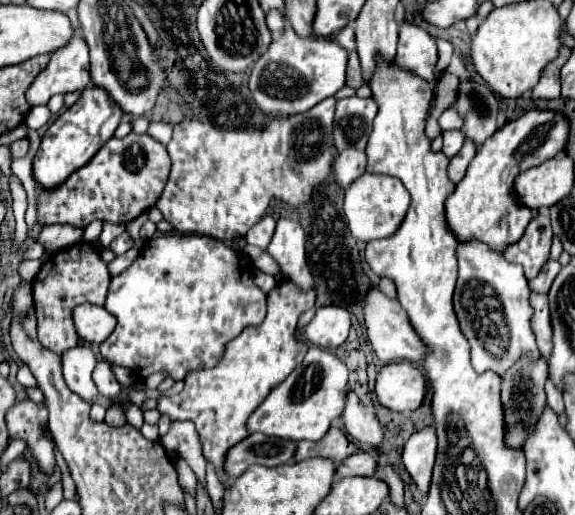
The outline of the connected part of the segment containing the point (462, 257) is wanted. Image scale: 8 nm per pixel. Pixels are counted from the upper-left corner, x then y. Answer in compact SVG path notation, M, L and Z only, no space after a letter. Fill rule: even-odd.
M479 241L461 243L457 247L459 279L453 295L453 309L463 335L471 345L471 365L477 373L493 371L503 377L521 357L539 361L541 353L531 327L533 307L529 303L531 289L525 283L521 265L505 261Z

